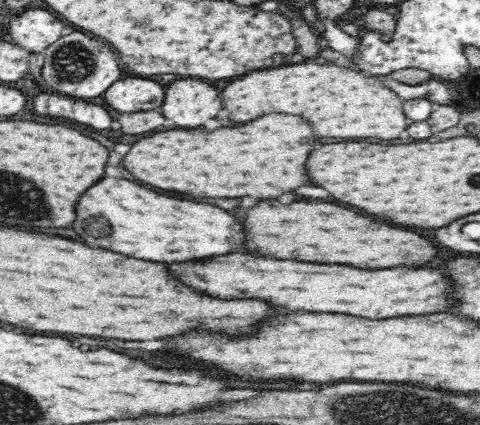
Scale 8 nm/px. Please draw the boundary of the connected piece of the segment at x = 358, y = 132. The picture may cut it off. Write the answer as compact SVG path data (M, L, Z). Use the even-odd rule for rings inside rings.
M300 63L286 65L278 69L262 69L252 71L246 77L240 77L222 89L224 107L230 111L232 121L252 121L268 113L286 113L300 115L308 119L312 133L318 137L342 137L342 139L396 139L409 124L404 116L403 101L392 88L380 83L378 78L364 77L352 69L344 69L338 65L316 65L316 63Z

